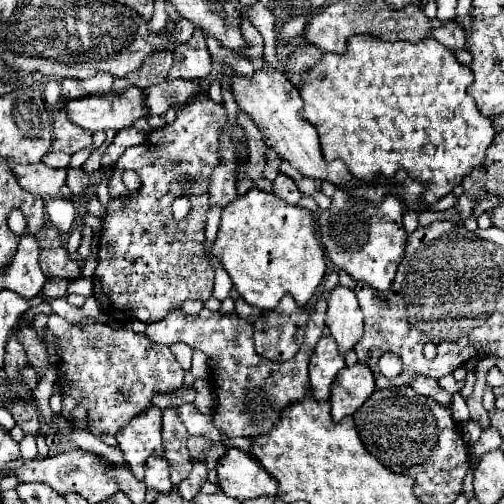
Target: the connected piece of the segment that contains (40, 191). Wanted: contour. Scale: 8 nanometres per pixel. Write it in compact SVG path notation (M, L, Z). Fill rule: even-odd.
M8 161L12 171L18 177L18 183L34 195L40 197L58 197L62 185L66 183L66 169L52 169L44 163L34 165L16 165Z

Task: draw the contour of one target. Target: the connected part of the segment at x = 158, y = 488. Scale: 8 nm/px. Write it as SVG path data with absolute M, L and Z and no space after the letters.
M148 457L146 465L144 465L146 473L144 473L144 483L150 495L158 495L158 493L168 493L172 489L170 483L170 465L168 461L164 461L162 457Z

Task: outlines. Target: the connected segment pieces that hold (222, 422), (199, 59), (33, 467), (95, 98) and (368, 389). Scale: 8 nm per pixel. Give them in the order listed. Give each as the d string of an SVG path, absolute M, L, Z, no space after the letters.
M324 293L312 309L312 315L306 325L304 345L292 359L284 363L264 361L256 353L252 345L252 323L248 319L238 317L234 311L220 313L202 309L198 315L186 315L176 309L168 313L168 317L164 317L162 321L150 323L146 327L146 333L148 337L152 337L152 341L158 341L158 345L186 343L194 349L204 351L210 359L212 387L216 393L216 427L228 437L258 437L260 433L268 433L268 429L272 429L280 421L280 413L286 405L302 399L310 389L308 359L326 325L326 297L328 293Z
M200 29L174 51L174 63L168 71L168 79L190 79L198 81L208 77L212 71L212 59L206 47L206 37Z
M74 449L74 451L66 451L60 453L56 457L46 457L46 459L32 459L32 461L22 461L18 465L18 469L10 471L10 475L16 475L20 481L24 483L44 483L48 487L52 487L52 491L56 491L58 495L66 495L66 493L78 493L82 495L88 503L100 503L108 497L112 497L112 493L116 493L116 481L112 481L112 477L108 477L104 473L104 465L100 465L100 457L90 455L82 449Z
M126 87L122 91L104 91L104 93L90 93L86 97L78 99L64 99L62 97L62 107L68 115L68 119L86 129L86 131L100 131L100 129L114 129L120 131L124 127L130 127L136 119L144 117L144 101L140 101L142 91L136 87Z
M356 363L352 367L344 367L332 385L332 419L342 421L344 417L354 415L356 409L360 409L360 405L364 405L364 401L372 395L374 389L376 383L368 365Z

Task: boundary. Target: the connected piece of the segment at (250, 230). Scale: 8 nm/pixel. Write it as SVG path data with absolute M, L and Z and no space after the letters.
M250 189L246 195L240 195L232 205L222 211L220 229L212 253L220 259L220 263L232 277L232 283L238 289L240 297L258 309L274 309L286 293L294 297L298 307L306 307L326 273L324 249L316 239L312 213L296 205L284 205L280 197L260 189Z

